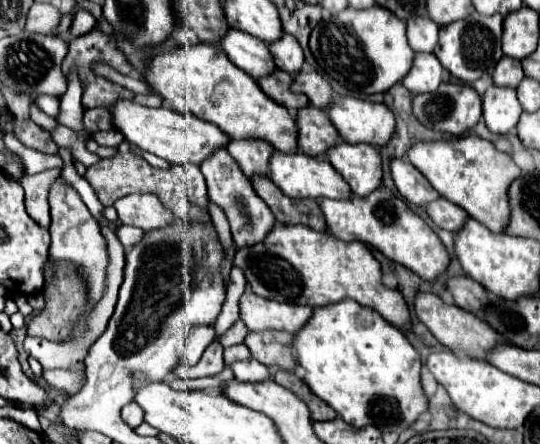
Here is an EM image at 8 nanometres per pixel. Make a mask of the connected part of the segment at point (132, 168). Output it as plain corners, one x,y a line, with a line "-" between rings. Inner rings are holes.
123,143
117,147
117,153
109,159
99,159
95,165
87,167
85,171
85,179
91,183
91,187
95,189
99,201
103,205
113,205
117,199
125,197
125,195
133,195
133,193
153,193
157,195
163,203
167,201
175,201
175,187
179,185
179,181
173,179
171,171
165,169
155,169
151,167
147,161
135,157
129,149
129,143

